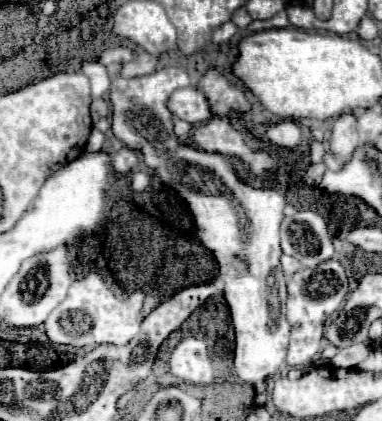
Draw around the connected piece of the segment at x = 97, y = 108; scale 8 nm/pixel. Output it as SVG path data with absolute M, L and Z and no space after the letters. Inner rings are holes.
M97 99L97 101L93 101L93 103L91 103L91 115L93 115L93 123L97 123L101 117L107 117L107 113L109 113L109 105L107 105L107 101Z

